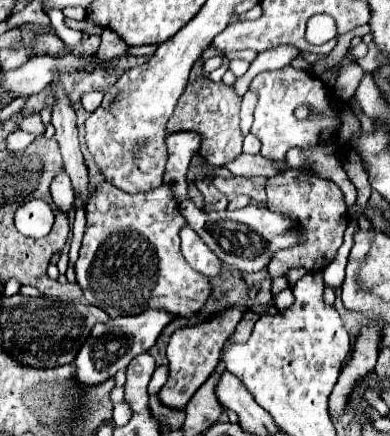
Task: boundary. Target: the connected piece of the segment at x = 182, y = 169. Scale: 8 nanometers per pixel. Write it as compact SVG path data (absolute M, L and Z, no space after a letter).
M172 133L166 139L168 145L168 165L164 173L164 183L170 187L176 201L188 199L188 167L192 155L200 149L198 133Z

